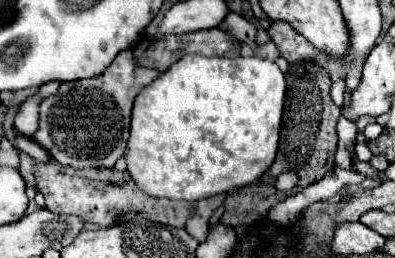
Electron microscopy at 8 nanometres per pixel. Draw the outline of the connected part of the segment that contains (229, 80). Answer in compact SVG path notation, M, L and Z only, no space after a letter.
M185 56L161 72L135 98L131 136L125 150L127 172L145 194L169 200L195 202L243 188L255 182L275 160L283 104L285 74L271 60L257 56Z

